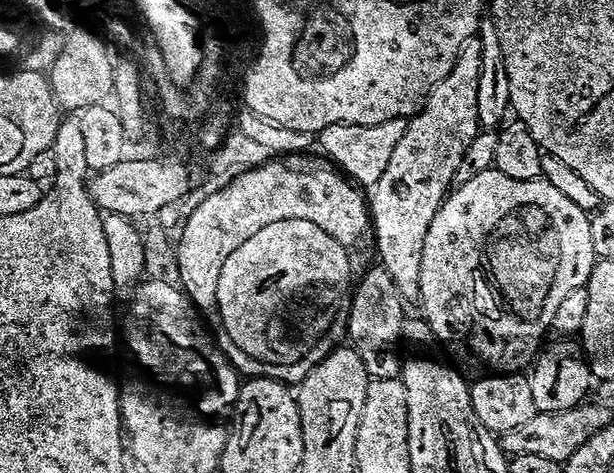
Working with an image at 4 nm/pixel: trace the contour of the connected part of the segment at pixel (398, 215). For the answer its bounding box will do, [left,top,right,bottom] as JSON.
[369,35,481,302]

